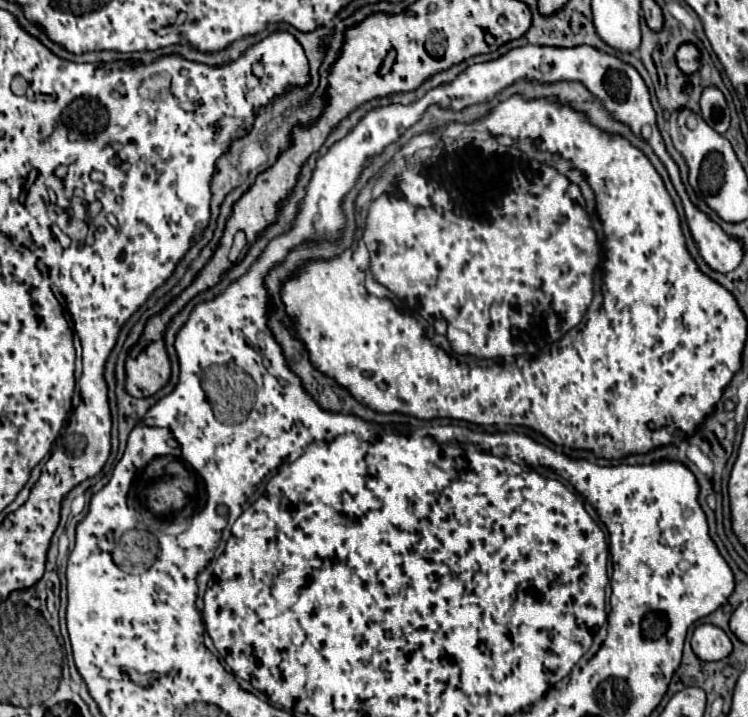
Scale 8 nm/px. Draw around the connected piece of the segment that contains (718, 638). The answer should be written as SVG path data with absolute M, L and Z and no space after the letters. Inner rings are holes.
M710 623L698 625L694 629L692 635L692 649L694 653L702 659L702 661L720 661L724 657L728 657L728 653L732 651L732 643L728 639L728 635Z

